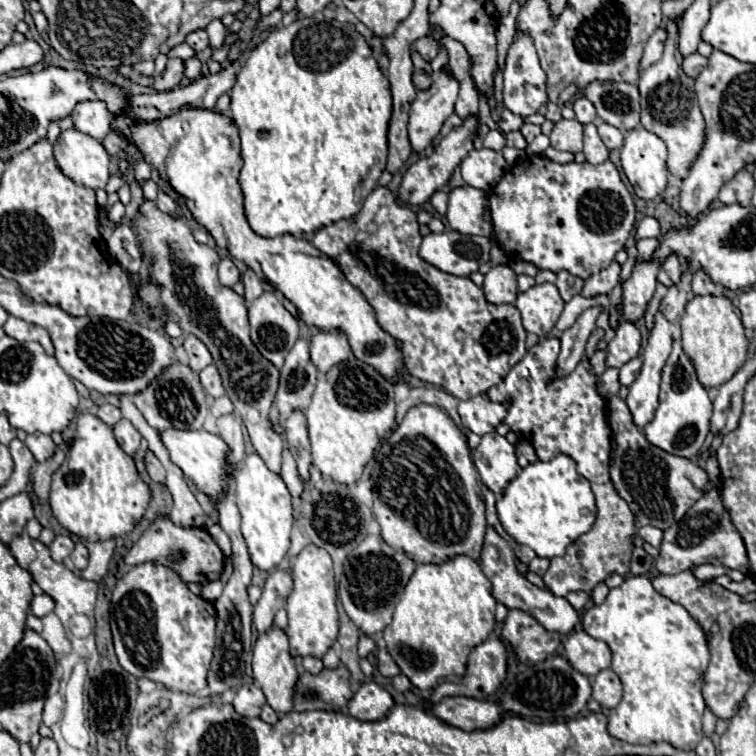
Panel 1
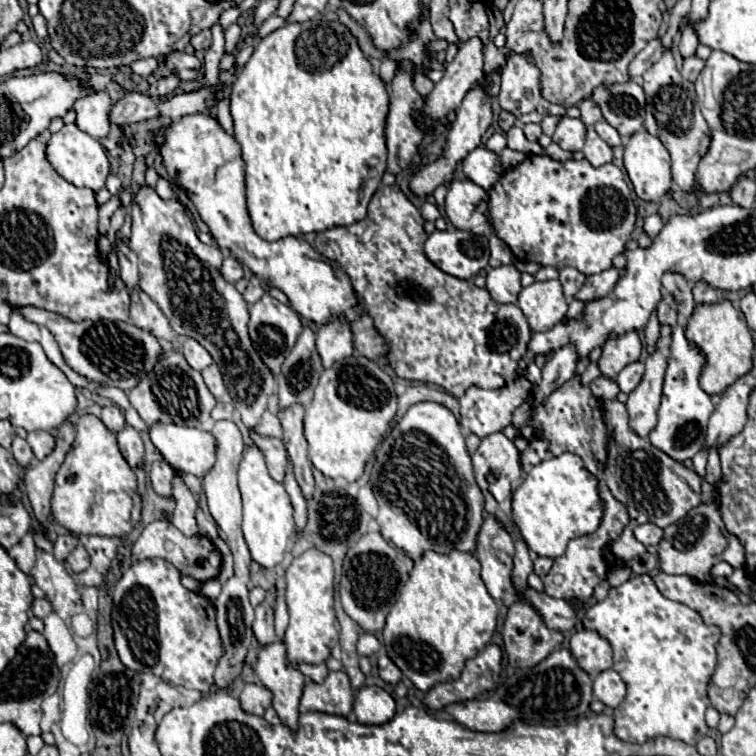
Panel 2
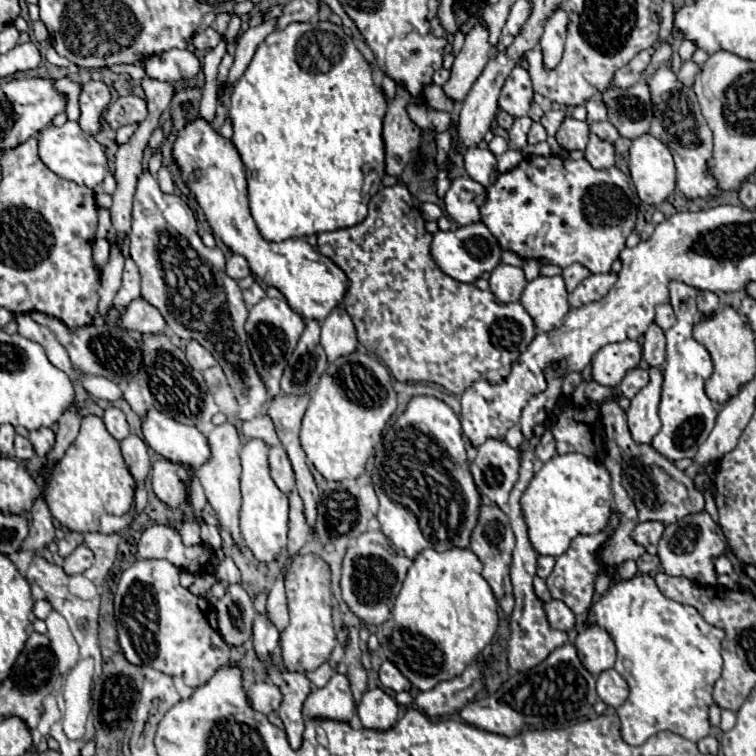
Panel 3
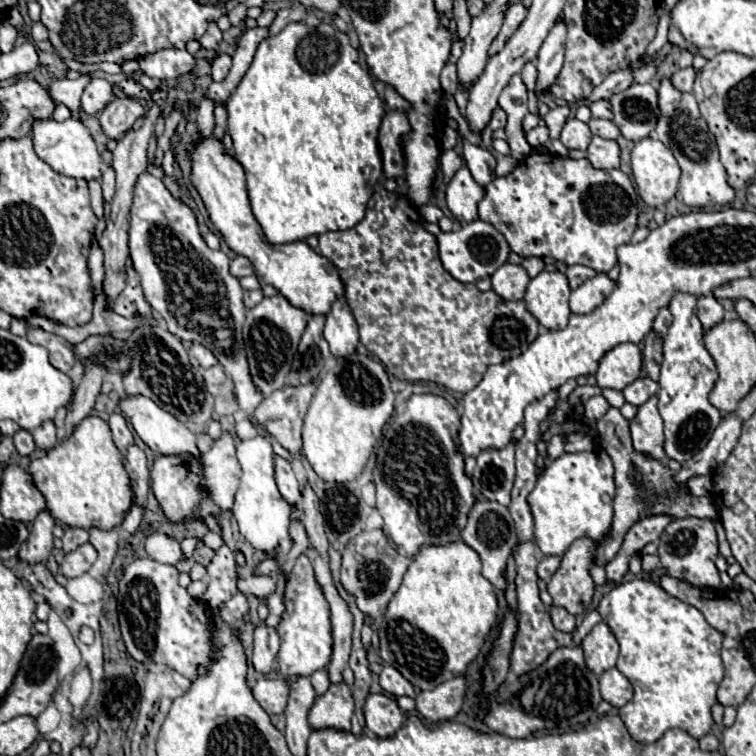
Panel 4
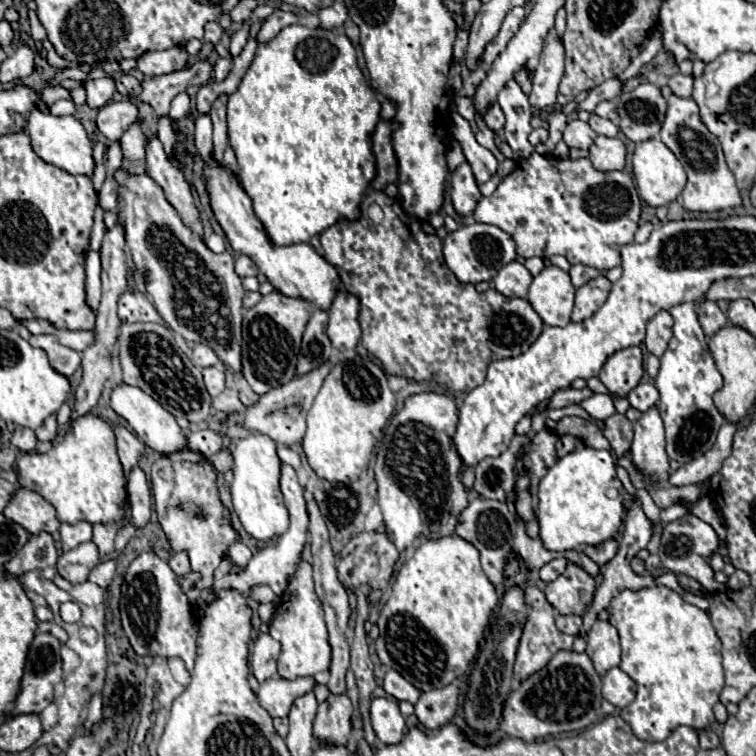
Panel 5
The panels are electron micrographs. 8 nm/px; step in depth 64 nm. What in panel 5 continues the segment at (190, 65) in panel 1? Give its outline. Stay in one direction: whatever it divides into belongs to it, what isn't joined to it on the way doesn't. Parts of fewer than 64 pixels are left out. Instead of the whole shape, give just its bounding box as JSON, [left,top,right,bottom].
[138,46,188,76]

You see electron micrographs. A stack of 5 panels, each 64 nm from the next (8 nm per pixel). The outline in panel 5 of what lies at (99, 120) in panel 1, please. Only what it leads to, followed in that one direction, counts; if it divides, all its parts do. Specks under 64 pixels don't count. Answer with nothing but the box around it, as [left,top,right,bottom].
[84,76,116,108]

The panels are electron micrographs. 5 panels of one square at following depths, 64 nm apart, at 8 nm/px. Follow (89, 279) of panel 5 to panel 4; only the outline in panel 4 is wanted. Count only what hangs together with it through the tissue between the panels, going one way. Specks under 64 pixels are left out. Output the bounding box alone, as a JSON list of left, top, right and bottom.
[88,248,104,296]

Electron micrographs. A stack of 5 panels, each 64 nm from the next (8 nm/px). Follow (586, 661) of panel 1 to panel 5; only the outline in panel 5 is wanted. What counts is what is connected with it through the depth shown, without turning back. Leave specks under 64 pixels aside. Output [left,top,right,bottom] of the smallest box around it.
[586,620,620,676]

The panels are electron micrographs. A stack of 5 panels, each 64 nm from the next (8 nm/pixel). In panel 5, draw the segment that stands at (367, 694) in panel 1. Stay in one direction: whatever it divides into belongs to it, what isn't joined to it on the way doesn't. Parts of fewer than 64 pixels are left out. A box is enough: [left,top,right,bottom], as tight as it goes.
[370,698,406,744]

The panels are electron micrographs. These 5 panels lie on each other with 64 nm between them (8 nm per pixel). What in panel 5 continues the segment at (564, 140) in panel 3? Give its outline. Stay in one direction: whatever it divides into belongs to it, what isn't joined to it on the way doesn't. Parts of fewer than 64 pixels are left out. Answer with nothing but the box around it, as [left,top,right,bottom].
[564,118,596,150]

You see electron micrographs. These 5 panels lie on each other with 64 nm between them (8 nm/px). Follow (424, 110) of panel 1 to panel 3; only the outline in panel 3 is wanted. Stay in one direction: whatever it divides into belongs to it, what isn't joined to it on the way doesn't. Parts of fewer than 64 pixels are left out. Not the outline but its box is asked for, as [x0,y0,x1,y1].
[444,22,490,102]

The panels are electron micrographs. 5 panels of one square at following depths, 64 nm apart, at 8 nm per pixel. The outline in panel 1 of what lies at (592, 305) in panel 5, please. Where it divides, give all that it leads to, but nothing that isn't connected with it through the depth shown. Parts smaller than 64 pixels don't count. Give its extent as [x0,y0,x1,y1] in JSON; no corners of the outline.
[582,262,620,298]

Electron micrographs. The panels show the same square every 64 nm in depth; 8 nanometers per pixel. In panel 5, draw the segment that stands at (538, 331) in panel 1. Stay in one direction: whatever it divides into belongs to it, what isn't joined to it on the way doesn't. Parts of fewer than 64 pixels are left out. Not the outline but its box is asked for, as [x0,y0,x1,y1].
[528,264,574,326]

